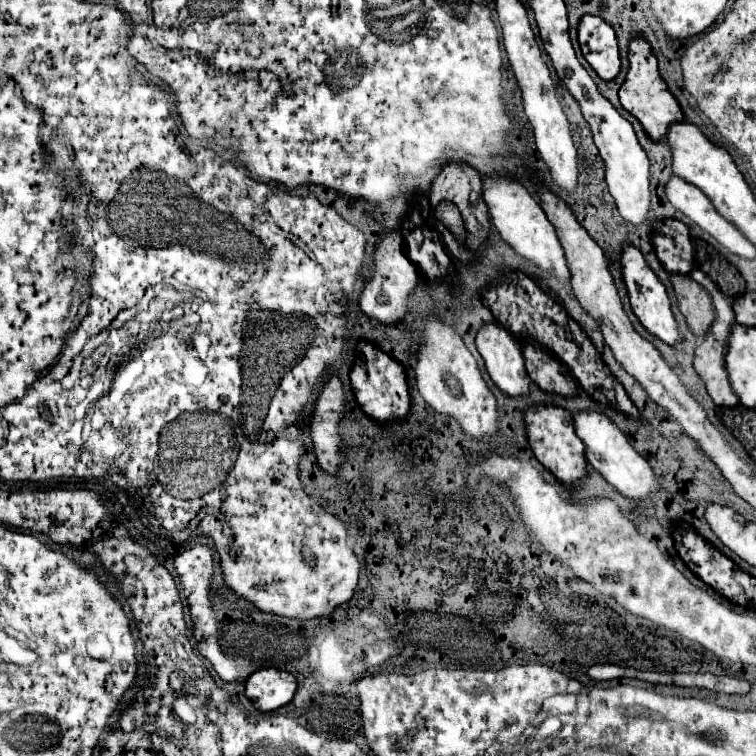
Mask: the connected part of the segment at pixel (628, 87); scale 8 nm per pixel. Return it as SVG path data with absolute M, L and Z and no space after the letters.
M634 38L630 42L630 70L628 70L628 76L626 76L624 84L620 86L618 96L620 96L622 108L628 110L644 126L646 134L652 140L658 140L660 142L668 134L668 130L670 130L672 124L684 120L684 114L680 110L680 104L670 94L666 82L662 80L662 76L658 72L656 56L652 54L648 42L642 40L642 38Z

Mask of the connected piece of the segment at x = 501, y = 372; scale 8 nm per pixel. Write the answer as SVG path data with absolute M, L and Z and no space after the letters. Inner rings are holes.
M486 324L476 336L476 346L492 382L504 394L512 398L530 394L532 380L524 366L524 354L510 332L504 332L498 324Z

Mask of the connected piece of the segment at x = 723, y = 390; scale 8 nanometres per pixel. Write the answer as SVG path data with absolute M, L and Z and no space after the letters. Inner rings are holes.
M694 268L694 270L692 270L690 278L692 278L692 280L696 280L698 284L702 284L702 286L708 290L708 294L712 296L712 302L714 302L716 314L718 314L718 318L716 318L716 322L712 324L712 328L710 328L710 332L708 332L708 336L706 336L704 344L702 344L700 348L696 348L694 368L696 368L698 376L704 380L704 384L706 384L706 390L708 390L708 394L710 394L710 398L712 398L718 406L736 406L736 404L738 404L738 396L734 394L734 390L732 390L732 386L730 386L728 372L726 372L726 366L724 366L724 354L726 354L726 348L728 348L730 330L732 330L734 322L736 322L736 316L734 316L732 304L730 304L730 300L728 300L728 298L726 298L726 296L724 296L718 288L716 288L716 284L714 284L712 280L708 280L708 276L706 276L704 272L700 272L698 268Z

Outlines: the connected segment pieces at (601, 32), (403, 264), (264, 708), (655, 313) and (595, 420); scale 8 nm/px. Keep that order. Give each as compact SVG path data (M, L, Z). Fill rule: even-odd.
M584 16L578 24L578 42L586 62L602 80L614 80L620 72L620 48L614 28L598 16Z
M388 234L376 248L374 258L376 258L376 270L374 270L370 282L364 286L364 292L360 298L360 308L366 316L374 318L382 326L396 326L410 312L408 298L418 286L418 268L404 252L400 234Z
M264 668L246 680L246 696L260 712L274 712L286 706L298 688L294 674L280 668Z
M628 246L624 248L624 256L622 256L622 272L624 272L624 282L628 288L628 298L632 304L632 310L636 314L636 318L642 322L642 326L656 338L660 338L662 342L670 344L670 346L678 346L682 340L682 334L678 330L676 318L672 314L670 308L670 298L666 294L664 284L658 280L658 276L650 270L650 266L646 264L644 256L640 254L638 248Z
M580 412L574 414L574 428L578 438L586 444L586 460L594 470L598 470L610 486L614 486L622 496L632 500L644 500L660 492L660 484L654 478L650 464L628 444L626 436L598 412Z

